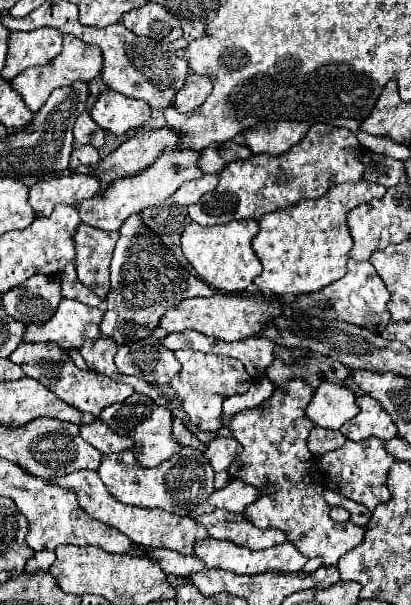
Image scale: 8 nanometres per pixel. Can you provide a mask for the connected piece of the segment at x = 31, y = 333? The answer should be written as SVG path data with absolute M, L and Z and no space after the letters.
M62 299L54 317L42 327L30 325L24 333L24 341L56 341L66 351L82 347L88 339L100 337L102 311L98 307L84 305L80 301Z

